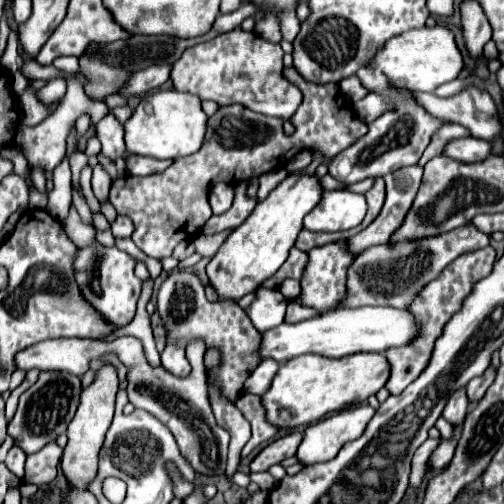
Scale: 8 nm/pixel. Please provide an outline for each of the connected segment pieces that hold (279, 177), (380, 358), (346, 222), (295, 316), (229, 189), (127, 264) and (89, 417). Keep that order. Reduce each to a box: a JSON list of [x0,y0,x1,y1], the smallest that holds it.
[[258,168,288,200],[262,354,390,428],[304,190,366,232],[284,300,318,322],[210,182,234,214],[76,244,142,324],[60,364,118,490]]

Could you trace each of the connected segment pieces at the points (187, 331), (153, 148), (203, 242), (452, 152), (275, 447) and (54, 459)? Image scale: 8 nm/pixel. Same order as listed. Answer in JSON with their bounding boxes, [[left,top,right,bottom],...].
[[156,270,262,402],[124,90,208,158],[194,228,232,258],[446,136,492,162],[250,430,302,472],[24,442,62,482]]

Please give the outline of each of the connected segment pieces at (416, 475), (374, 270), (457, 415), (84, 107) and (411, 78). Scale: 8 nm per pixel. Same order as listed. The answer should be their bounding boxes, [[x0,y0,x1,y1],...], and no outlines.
[[410,438,440,488],[338,224,490,308],[442,388,468,424],[14,80,106,172],[370,24,464,92]]

